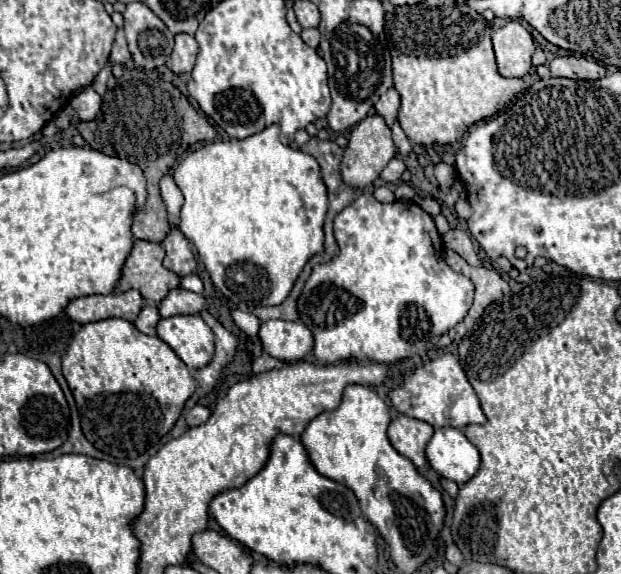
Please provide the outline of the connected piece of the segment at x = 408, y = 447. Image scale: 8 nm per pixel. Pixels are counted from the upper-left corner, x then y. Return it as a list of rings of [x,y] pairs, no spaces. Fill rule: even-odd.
[[[404,414],[394,418],[388,426],[388,438],[392,448],[406,456],[416,468],[422,468],[426,464],[424,448],[432,438],[432,432],[434,428],[430,424],[416,418],[408,418]]]

